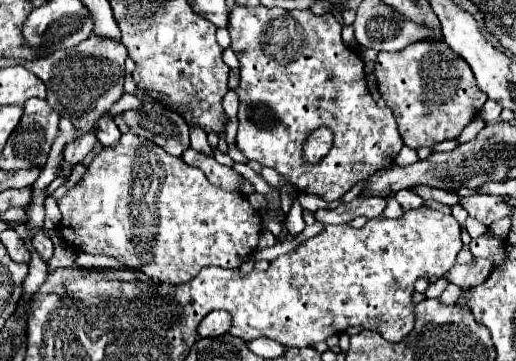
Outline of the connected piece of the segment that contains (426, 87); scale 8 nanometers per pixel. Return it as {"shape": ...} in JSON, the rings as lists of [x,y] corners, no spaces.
{"shape":[[[444,40],[414,42],[400,52],[380,52],[374,62],[374,76],[382,100],[396,116],[402,142],[414,150],[458,138],[488,98],[476,86],[468,62]]]}

